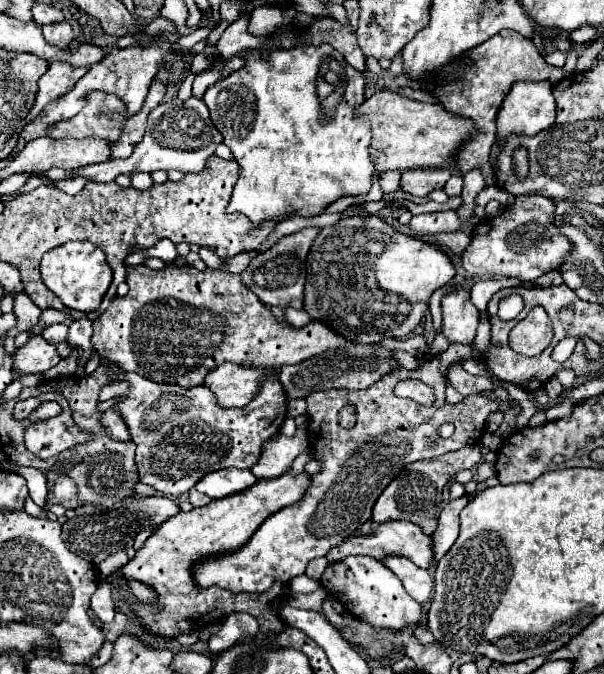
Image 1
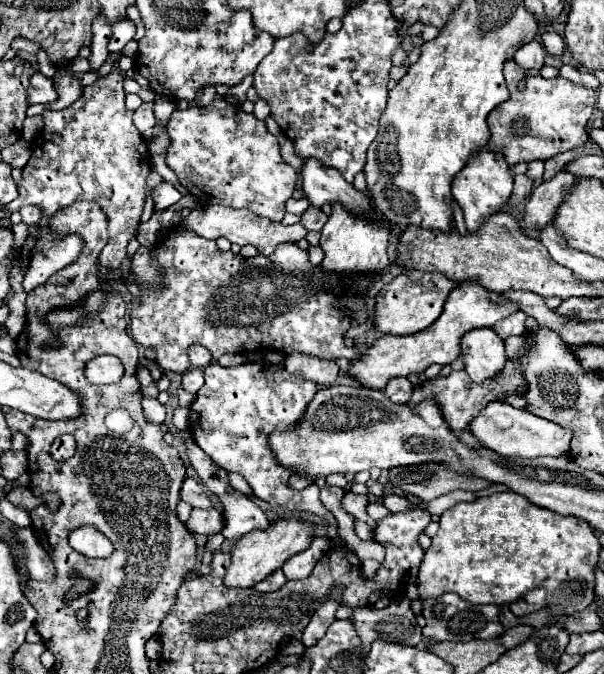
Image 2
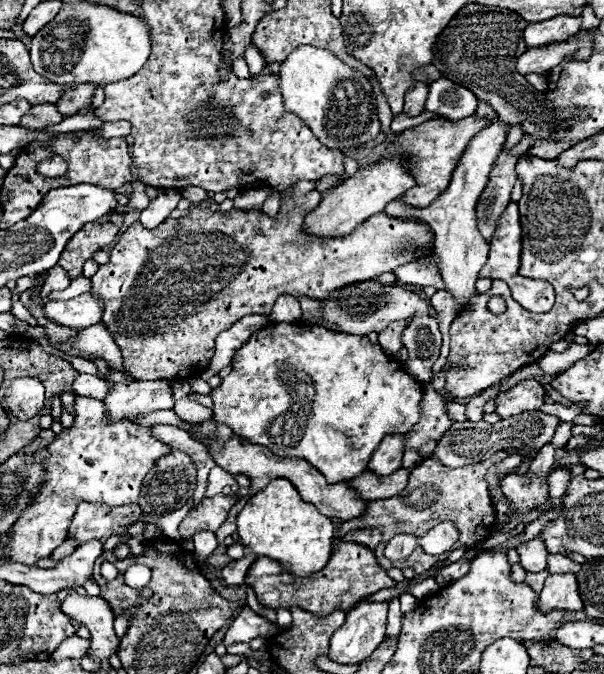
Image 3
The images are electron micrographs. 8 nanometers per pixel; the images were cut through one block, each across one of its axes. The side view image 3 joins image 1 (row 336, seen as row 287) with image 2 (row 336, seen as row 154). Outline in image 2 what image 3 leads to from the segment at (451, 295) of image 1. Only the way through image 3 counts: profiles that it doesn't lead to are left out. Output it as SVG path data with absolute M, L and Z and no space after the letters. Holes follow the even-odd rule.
M476 328L462 336L460 342L464 370L474 382L494 378L506 364L504 342L494 334L492 328Z

